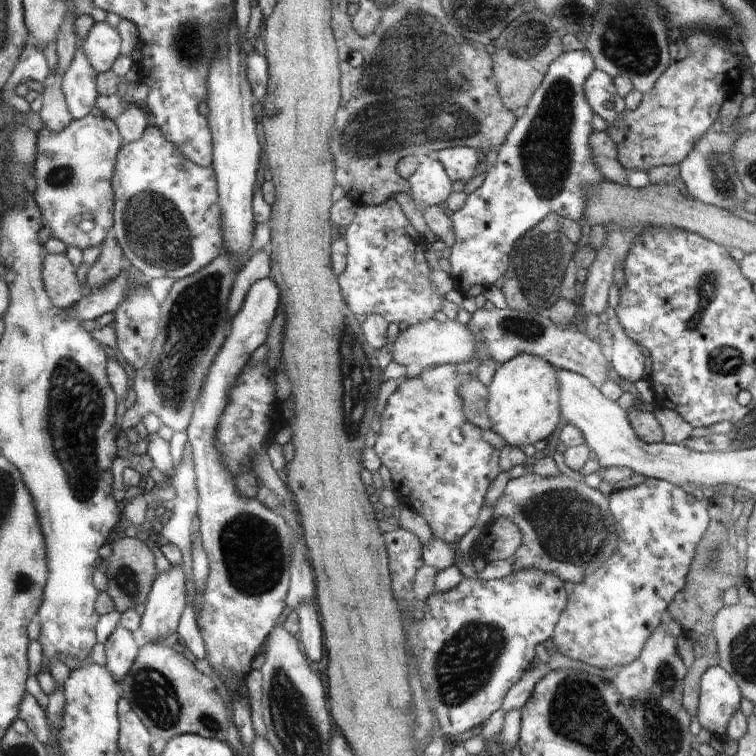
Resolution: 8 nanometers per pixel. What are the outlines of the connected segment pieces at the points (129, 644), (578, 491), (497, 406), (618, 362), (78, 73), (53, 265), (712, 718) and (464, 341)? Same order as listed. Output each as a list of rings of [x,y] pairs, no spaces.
[[[120,624],[110,640],[105,643],[108,658],[107,666],[114,670],[116,678],[120,680],[121,684],[122,680],[128,676],[130,668],[134,666],[139,650],[139,646],[136,644],[136,636],[133,633],[132,630],[128,630],[126,626]]]
[[[526,472],[520,477],[510,478],[502,496],[497,497],[495,501],[496,504],[492,508],[493,518],[504,516],[512,520],[522,535],[522,560],[513,563],[514,572],[536,568],[542,572],[556,574],[562,582],[580,584],[618,550],[620,536],[616,532],[616,520],[612,516],[610,498],[602,494],[599,489],[588,486],[584,479],[576,481],[562,473],[560,476],[544,478],[538,474]]]
[[[520,354],[497,368],[488,384],[488,416],[492,430],[508,446],[522,448],[538,440],[547,440],[560,422],[560,384],[556,368],[540,356]]]
[[[612,310],[608,314],[608,330],[612,332],[612,345],[608,347],[609,364],[618,372],[620,378],[629,382],[638,382],[646,378],[641,345],[624,332],[618,317]]]
[[[84,45],[77,50],[72,66],[64,76],[64,90],[70,112],[75,119],[83,119],[92,114],[101,96],[98,81],[98,70],[92,66]]]
[[[66,253],[47,255],[44,282],[56,306],[71,309],[84,298],[77,270]]]
[[[721,666],[711,667],[702,676],[699,698],[698,722],[712,734],[711,738],[723,740],[727,726],[742,702],[739,683]]]
[[[431,319],[400,331],[390,351],[392,362],[404,366],[419,364],[423,369],[428,369],[440,364],[456,364],[456,362],[472,360],[476,356],[476,344],[472,340],[468,326],[460,324],[458,320],[447,319],[446,322],[440,322]]]

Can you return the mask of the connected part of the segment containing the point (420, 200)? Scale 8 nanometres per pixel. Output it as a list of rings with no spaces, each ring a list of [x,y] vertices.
[[[420,157],[416,172],[410,176],[412,198],[420,212],[426,212],[428,206],[438,206],[451,196],[452,181],[448,178],[444,166],[430,157]]]

